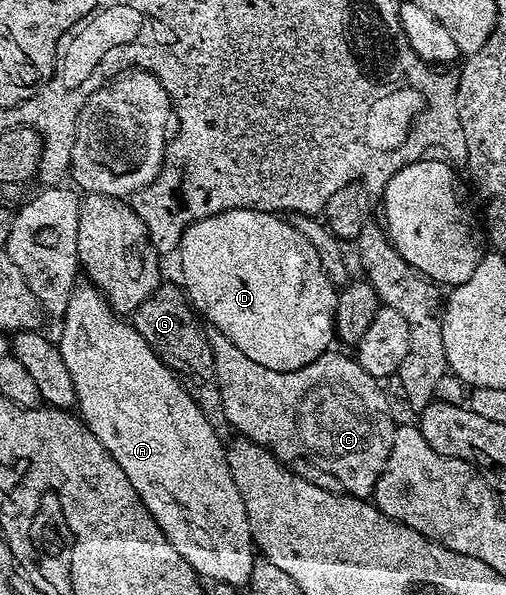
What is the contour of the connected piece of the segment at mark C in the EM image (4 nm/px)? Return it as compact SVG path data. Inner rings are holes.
M208 328L207 338L213 351L221 407L225 411L225 419L240 438L255 441L284 463L300 457L316 464L321 471L328 472L341 483L344 494L364 499L374 494L377 479L393 447L397 421L391 418L391 405L379 386L382 384L370 377L354 356L328 351L297 371L269 371L269 367L261 367L261 363L253 363L249 355L237 351L221 331Z

